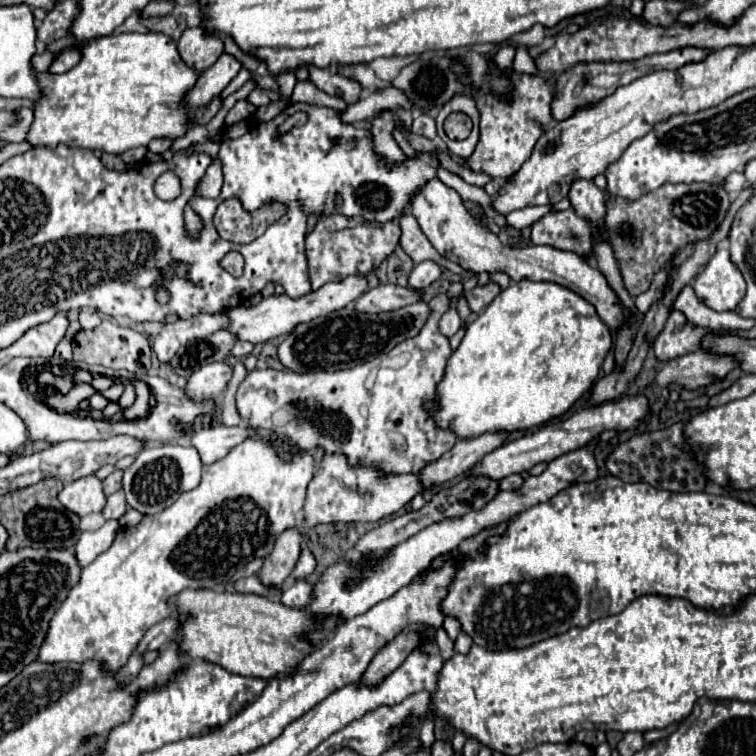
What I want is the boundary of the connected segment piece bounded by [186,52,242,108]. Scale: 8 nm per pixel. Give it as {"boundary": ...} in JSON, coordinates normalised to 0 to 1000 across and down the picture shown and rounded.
{"boundary":[[[296,69],[283,87],[278,87],[265,98],[259,116],[254,116],[254,122],[249,122],[246,127],[246,138],[254,143],[272,138],[275,132],[280,132],[280,127],[291,124],[317,93],[320,93],[320,85],[310,74]]]}

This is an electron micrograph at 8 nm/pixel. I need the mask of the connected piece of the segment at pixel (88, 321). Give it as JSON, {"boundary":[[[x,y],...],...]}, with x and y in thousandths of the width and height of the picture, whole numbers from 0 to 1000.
{"boundary":[[[108,413],[108,415],[106,415],[106,429],[108,429],[111,437],[122,437],[122,434],[127,434],[132,426],[135,426],[132,418],[124,415],[124,413]]]}

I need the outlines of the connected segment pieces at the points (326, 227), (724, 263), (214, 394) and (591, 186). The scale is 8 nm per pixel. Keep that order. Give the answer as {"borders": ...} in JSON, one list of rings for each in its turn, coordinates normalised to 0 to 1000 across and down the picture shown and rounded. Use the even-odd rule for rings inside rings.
{"borders":[[[[426,283],[415,304],[405,312],[405,341],[410,357],[413,384],[434,373],[452,373],[458,365],[487,365],[497,357],[526,325],[529,299],[524,291],[497,296],[487,294],[479,286],[455,286],[455,283]],[[463,296],[471,296],[463,302]]],[[[950,328],[934,354],[921,365],[918,378],[926,399],[947,413],[971,410],[987,386],[987,373],[960,328]]],[[[280,479],[259,489],[249,500],[246,519],[249,524],[259,524],[259,529],[265,529],[265,524],[286,529],[294,521],[294,516],[302,511],[304,500],[307,500],[307,484],[302,479]]],[[[762,235],[754,246],[751,262],[767,286],[778,286],[783,296],[794,296],[799,286],[799,254],[788,249],[786,238]]]]}

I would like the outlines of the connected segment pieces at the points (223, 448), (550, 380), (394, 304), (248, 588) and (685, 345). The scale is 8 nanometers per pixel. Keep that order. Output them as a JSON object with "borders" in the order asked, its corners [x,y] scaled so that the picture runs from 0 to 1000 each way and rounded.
{"borders":[[[[291,561],[286,566],[267,566],[265,571],[259,571],[259,577],[254,577],[254,590],[262,595],[270,614],[280,614],[296,606],[312,587],[323,585],[331,577],[333,566],[302,566]]],[[[698,368],[677,373],[619,431],[606,463],[595,471],[579,513],[582,545],[574,548],[574,556],[582,566],[598,566],[608,579],[627,579],[659,569],[680,571],[720,561],[743,550],[783,513],[807,460],[810,442],[804,431],[767,389],[735,373],[706,373]]],[[[511,376],[497,378],[487,386],[481,386],[474,399],[471,410],[476,413],[521,413],[526,407],[534,407],[540,402],[550,402],[558,397],[558,389],[542,378],[526,378],[526,376]]],[[[331,762],[331,765],[320,765],[320,767],[312,767],[310,770],[310,780],[312,783],[325,783],[325,786],[344,786],[344,788],[349,788],[349,786],[365,786],[368,780],[362,780],[362,778],[349,778],[347,772],[344,772],[344,767],[341,767],[341,762]]],[[[886,413],[876,439],[870,447],[862,452],[862,466],[873,479],[892,476],[897,471],[921,466],[929,460],[929,450],[937,442],[968,442],[968,437],[942,437],[942,434],[929,434],[921,429],[913,429],[910,421],[902,413]]]]}

